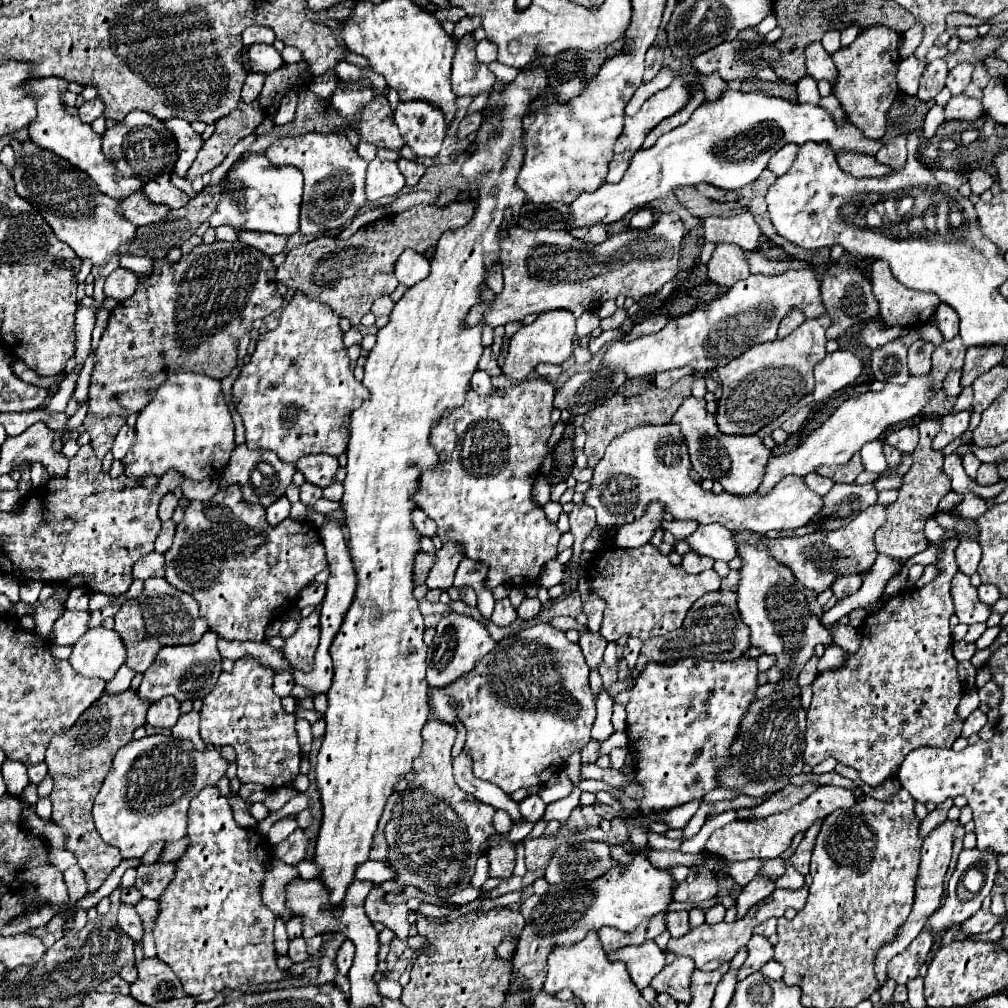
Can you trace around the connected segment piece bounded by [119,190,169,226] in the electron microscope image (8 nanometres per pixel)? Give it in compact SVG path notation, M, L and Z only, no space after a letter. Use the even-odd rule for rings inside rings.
M141 190L119 204L119 214L123 214L123 218L131 220L131 224L135 224L135 226L153 224L153 222L161 220L167 212L169 212L167 206L163 206L163 204L151 204L141 194Z

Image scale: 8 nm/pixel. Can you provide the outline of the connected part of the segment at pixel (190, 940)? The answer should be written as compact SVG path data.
M217 786L203 788L191 800L187 836L191 842L175 862L175 878L157 900L157 918L153 928L157 958L171 966L181 980L183 990L193 996L195 1002L209 1002L225 990L245 992L249 986L291 978L289 972L279 970L277 966L277 954L273 946L275 914L263 906L261 900L261 884L273 860L273 846L257 830L241 828L233 820L229 802Z

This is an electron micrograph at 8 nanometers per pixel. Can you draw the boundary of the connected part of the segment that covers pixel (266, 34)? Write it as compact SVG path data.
M247 28L243 32L243 44L253 46L253 44L273 44L275 34L269 28Z

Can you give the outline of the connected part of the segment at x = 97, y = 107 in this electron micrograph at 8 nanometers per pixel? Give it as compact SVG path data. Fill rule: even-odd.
M95 98L95 100L91 100L91 102L85 102L85 104L79 108L79 118L81 118L83 122L91 124L95 118L99 118L99 116L103 114L103 110L105 110L103 102L101 102L99 98Z

